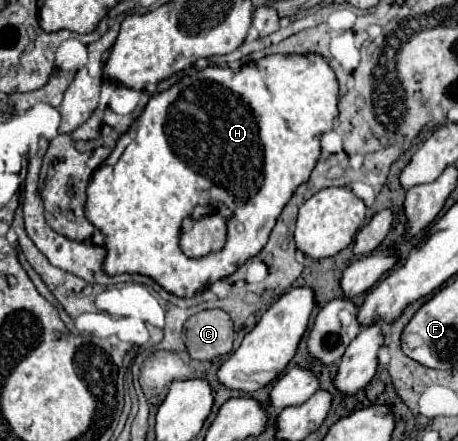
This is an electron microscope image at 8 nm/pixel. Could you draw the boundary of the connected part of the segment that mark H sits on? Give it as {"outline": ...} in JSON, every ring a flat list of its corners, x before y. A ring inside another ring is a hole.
{"outline":[[267,55,267,57,259,59,259,61,243,65,239,71,233,71,229,67,225,67,225,69,223,67,207,67,207,69,199,71,197,75,185,75,179,83,175,83,167,91,151,97,145,111,137,117,137,121,129,127,129,131,117,141,113,153,93,173,91,181,89,181,89,187,87,187,85,215,101,231,101,235,105,237,107,257,103,261,103,271,107,275,121,275,121,273,147,275,157,285,161,285,165,291,169,291,169,293,173,293,177,297,193,297,193,295,205,291,215,281,221,281,221,279,233,275,237,271,241,259,245,263,245,261,253,259,265,247,279,213,283,211,283,207,287,205,287,201,291,199,295,189,309,179,311,169,315,167,315,163,319,159,319,153,321,153,321,149,319,149,321,135,331,131,333,119,337,117,337,95,339,95,339,89,337,89,335,73,333,73,333,69,327,65,327,61,323,57,319,57,319,55,305,55,305,57,303,55],[197,205,211,205,211,207,225,205,227,209,231,209,231,217,227,221,227,243,225,243,223,251,219,251,219,255,207,255,207,257,201,257,201,259,191,259,191,257,183,255,183,251,179,249,181,219,189,217,193,207,197,207]]}

